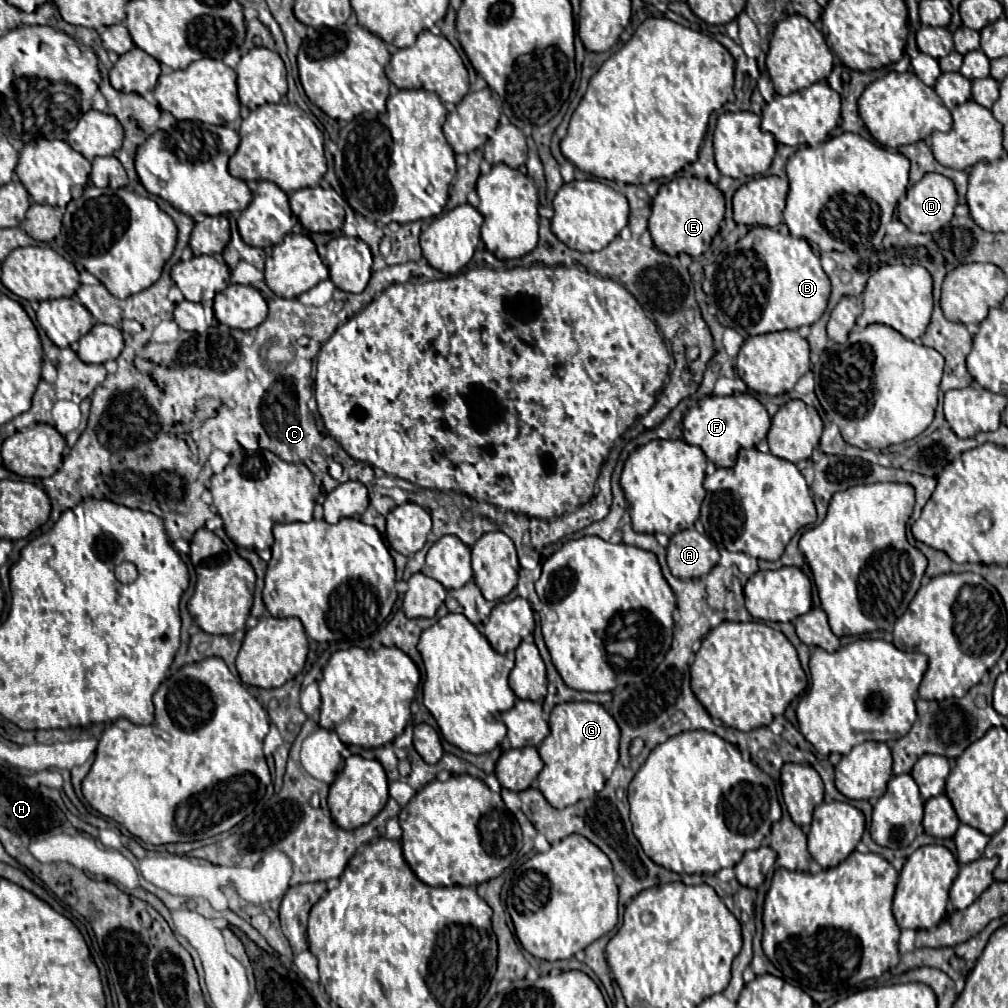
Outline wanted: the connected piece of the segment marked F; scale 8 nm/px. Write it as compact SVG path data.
M730 395L730 397L704 397L686 413L684 421L684 439L690 445L696 445L716 467L732 467L740 449L758 447L766 439L770 429L770 415L764 405L752 395Z

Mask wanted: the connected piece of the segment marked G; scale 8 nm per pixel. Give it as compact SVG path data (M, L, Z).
M562 703L550 713L550 735L538 747L544 769L538 775L538 789L546 801L564 809L598 793L618 763L620 729L600 703Z

